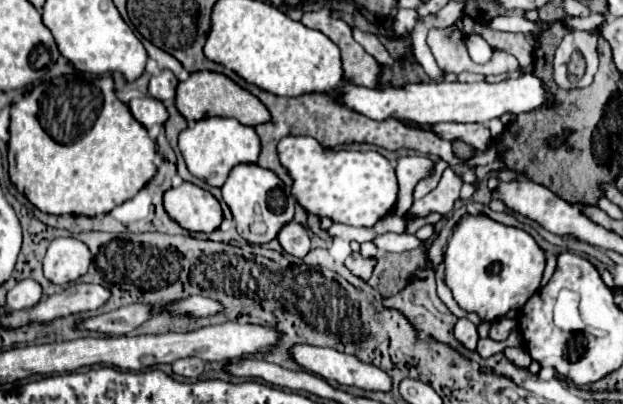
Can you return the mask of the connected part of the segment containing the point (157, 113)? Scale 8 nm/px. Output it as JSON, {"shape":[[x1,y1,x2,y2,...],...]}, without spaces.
{"shape":[[142,97,142,99,132,99,128,103,132,115,146,127,150,129,152,125,160,125,166,123,168,119,168,111,162,105,162,101,154,99,154,97]]}

